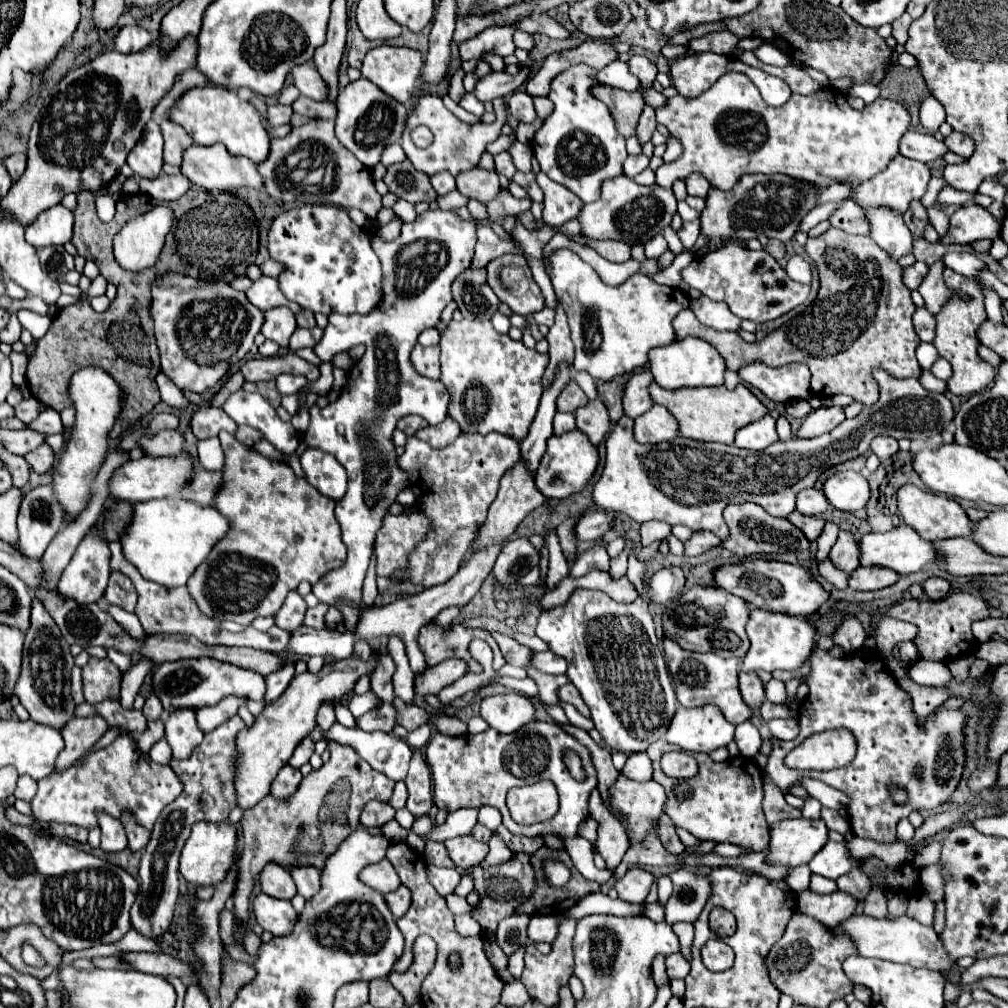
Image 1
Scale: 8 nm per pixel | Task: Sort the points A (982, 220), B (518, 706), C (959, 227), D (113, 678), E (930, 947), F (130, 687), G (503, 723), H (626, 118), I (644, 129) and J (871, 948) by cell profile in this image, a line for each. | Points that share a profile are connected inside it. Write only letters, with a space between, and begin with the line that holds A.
A C
B G
D
E J
F
H
I

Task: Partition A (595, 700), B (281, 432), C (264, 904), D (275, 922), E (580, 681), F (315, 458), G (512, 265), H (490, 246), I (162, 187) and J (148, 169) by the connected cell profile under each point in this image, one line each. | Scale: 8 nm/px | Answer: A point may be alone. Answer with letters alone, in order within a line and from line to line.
A E
B
C D
F
G
H
I
J

